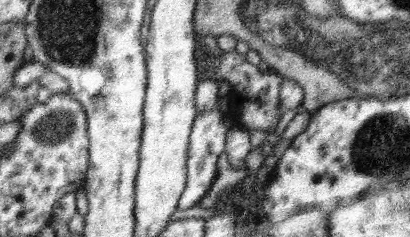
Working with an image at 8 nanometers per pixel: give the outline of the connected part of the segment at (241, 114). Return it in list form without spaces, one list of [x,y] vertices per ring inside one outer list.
[[[231,51],[224,52],[215,62],[209,61],[202,78],[217,82],[227,81],[233,88],[231,91],[239,94],[239,109],[235,110],[234,122],[243,124],[243,130],[250,132],[253,129],[261,129],[271,132],[271,129],[277,126],[282,114],[279,87],[284,78],[277,72],[268,69],[267,72],[260,73],[258,65],[247,62],[246,55]]]

